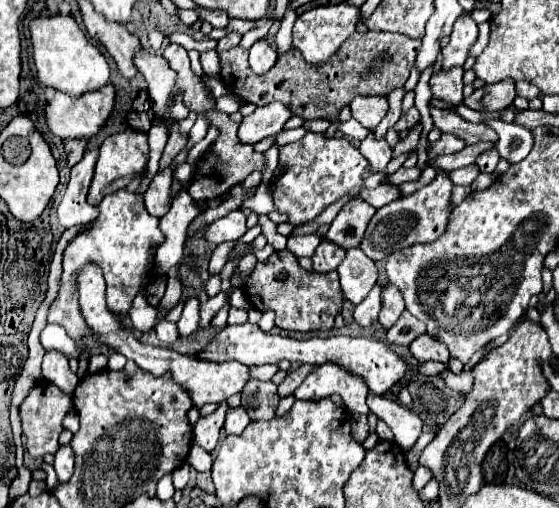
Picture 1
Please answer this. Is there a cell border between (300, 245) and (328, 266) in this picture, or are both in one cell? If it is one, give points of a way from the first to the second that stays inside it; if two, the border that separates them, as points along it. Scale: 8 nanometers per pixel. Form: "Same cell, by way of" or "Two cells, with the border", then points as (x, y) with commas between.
Two cells, with the border (311, 258), (314, 255), (316, 248), (320, 245), (320, 242), (322, 242), (323, 239)

